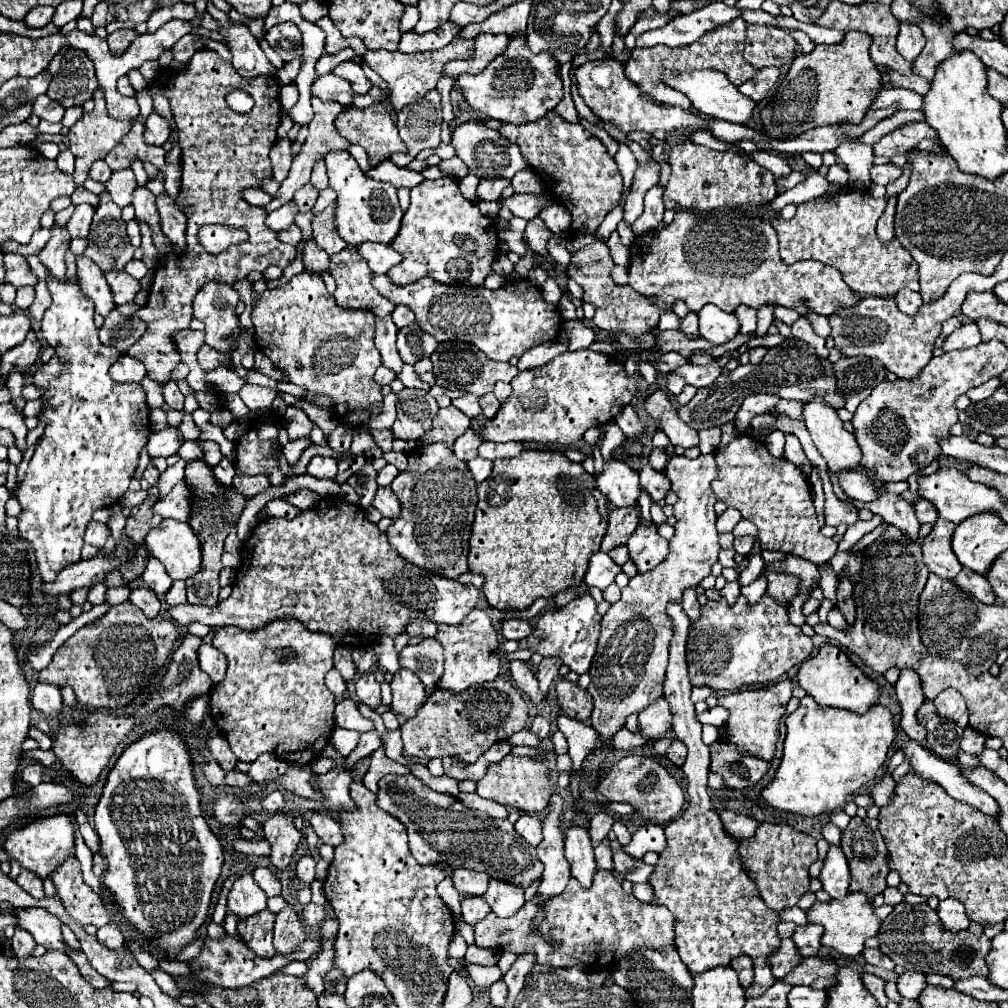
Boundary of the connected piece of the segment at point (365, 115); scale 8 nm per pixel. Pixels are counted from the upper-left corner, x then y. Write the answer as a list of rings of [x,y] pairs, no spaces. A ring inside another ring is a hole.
[[[373,102],[369,108],[345,108],[339,116],[337,116],[337,122],[335,122],[335,128],[337,132],[349,140],[351,144],[359,144],[361,148],[367,150],[369,154],[369,162],[371,166],[379,166],[383,160],[387,160],[393,152],[407,152],[399,132],[397,132],[397,126],[395,122],[391,120],[391,114],[389,114],[389,108],[385,102]]]

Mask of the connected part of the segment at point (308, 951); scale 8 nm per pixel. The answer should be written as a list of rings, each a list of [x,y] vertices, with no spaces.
[[[225,934],[223,940],[213,940],[213,938],[205,938],[205,944],[203,944],[203,950],[199,952],[197,958],[191,958],[187,964],[191,966],[191,974],[201,980],[201,982],[209,982],[209,984],[219,984],[223,988],[241,988],[241,986],[247,986],[255,980],[261,980],[261,978],[267,978],[271,974],[275,974],[277,970],[281,970],[283,966],[291,964],[291,960],[307,960],[311,958],[315,952],[319,950],[319,942],[311,942],[311,940],[305,940],[295,952],[287,954],[287,956],[281,956],[281,954],[275,954],[273,958],[259,958],[243,940],[239,938],[233,938],[229,934]]]

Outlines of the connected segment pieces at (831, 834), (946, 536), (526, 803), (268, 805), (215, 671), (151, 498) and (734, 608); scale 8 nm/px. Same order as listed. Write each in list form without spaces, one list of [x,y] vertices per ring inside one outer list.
[[[827,822],[827,824],[823,826],[821,834],[823,834],[823,838],[825,838],[829,844],[839,844],[839,840],[841,840],[841,830],[839,830],[835,824],[831,824],[831,822]]]
[[[937,520],[933,530],[929,532],[929,536],[923,538],[923,558],[927,568],[947,580],[953,580],[963,566],[959,564],[953,548],[951,548],[951,536],[953,536],[955,524],[953,522],[945,522],[945,520]]]
[[[509,754],[501,762],[495,762],[487,768],[485,776],[477,782],[477,794],[481,798],[501,802],[503,806],[511,806],[529,814],[541,814],[547,808],[549,798],[557,794],[557,786],[551,780],[551,768],[547,762]]]
[[[271,792],[269,796],[265,796],[261,800],[261,804],[265,810],[271,810],[271,812],[283,812],[285,810],[285,798],[281,792]]]
[[[201,644],[197,650],[197,656],[199,656],[199,668],[211,676],[213,684],[221,682],[227,670],[225,656],[219,650],[213,650],[213,646],[209,644]]]
[[[155,482],[155,486],[151,486],[151,488],[147,490],[147,498],[143,500],[143,504],[131,508],[131,514],[127,516],[125,534],[127,534],[129,538],[133,538],[135,542],[141,542],[151,528],[155,528],[155,526],[161,524],[163,518],[151,510],[151,506],[153,506],[157,500],[159,500],[159,486],[157,486],[157,482]]]
[[[769,594],[757,604],[749,604],[743,596],[737,598],[735,604],[727,604],[723,598],[709,600],[701,608],[701,618],[691,624],[687,638],[687,664],[689,664],[689,680],[693,686],[709,686],[711,690],[741,690],[753,684],[777,682],[783,674],[787,674],[795,664],[807,660],[813,652],[813,642],[809,636],[801,632],[799,626],[789,622],[789,604],[777,602]]]

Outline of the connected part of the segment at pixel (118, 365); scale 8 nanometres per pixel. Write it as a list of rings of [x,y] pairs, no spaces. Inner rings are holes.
[[[125,354],[111,366],[109,374],[117,382],[141,382],[145,376],[145,366],[139,360]]]

